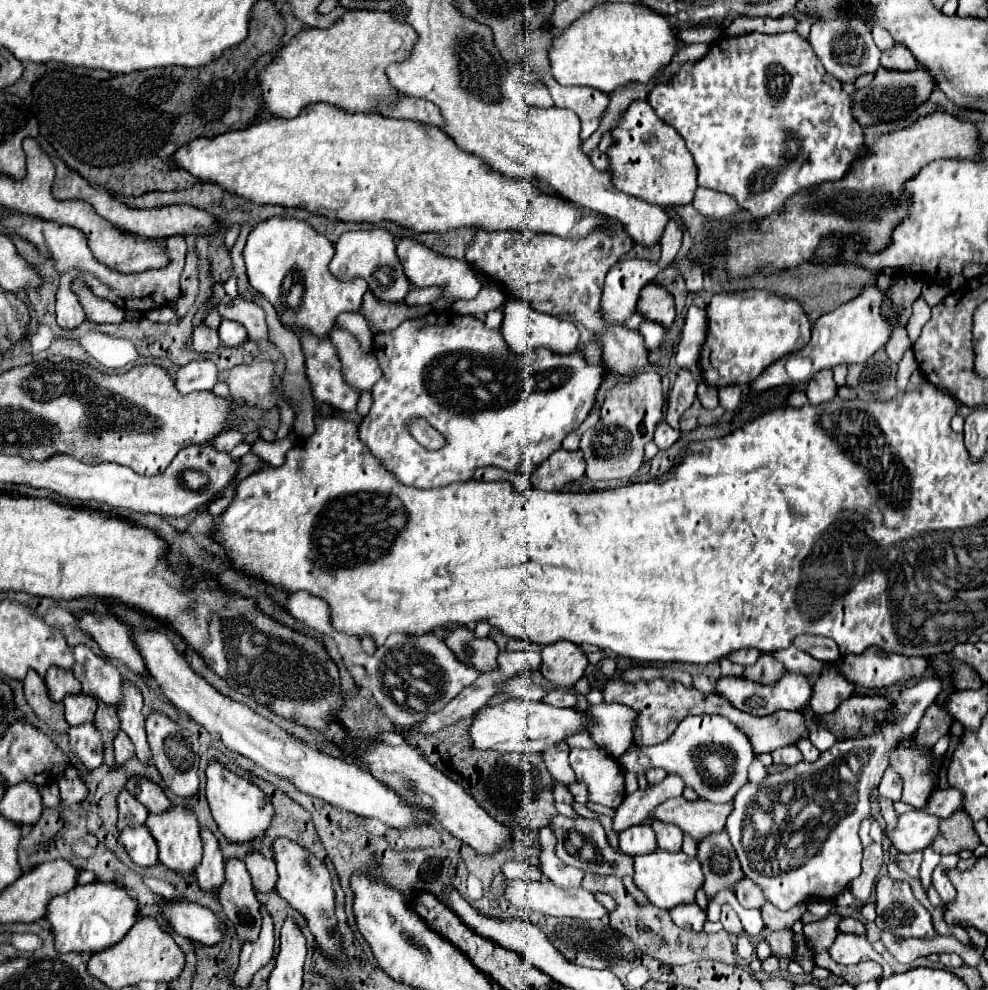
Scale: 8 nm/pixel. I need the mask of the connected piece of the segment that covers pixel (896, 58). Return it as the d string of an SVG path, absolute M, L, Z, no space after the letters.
M895 44L887 52L883 52L881 66L887 70L901 70L901 72L919 68L919 64L915 64L915 58L911 56L911 52L907 52L907 48L899 48L899 44Z

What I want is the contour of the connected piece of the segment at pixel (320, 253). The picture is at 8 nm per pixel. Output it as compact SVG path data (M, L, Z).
M281 216L259 222L243 250L249 284L263 294L277 310L283 324L295 324L315 336L327 336L341 312L357 312L367 290L363 278L339 280L327 270L333 244L303 220Z

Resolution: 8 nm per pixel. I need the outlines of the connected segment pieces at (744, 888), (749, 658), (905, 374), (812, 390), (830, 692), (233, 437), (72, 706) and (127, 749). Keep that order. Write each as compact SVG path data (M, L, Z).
M743 878L739 884L735 884L735 896L737 896L739 904L743 904L745 908L761 908L765 904L765 896L763 896L761 888L747 878Z
M743 648L739 652L733 652L731 656L727 656L731 662L737 662L737 664L743 664L743 666L753 666L757 660L759 660L761 652L755 650L755 648Z
M909 348L903 356L903 360L899 362L899 370L897 370L897 386L899 390L905 390L909 384L909 376L917 370L917 360L913 356L913 350Z
M823 370L817 372L809 384L807 384L807 398L811 404L821 404L827 402L831 398L837 396L837 384L833 380L833 372L831 370Z
M827 672L827 676L819 676L813 686L811 708L815 714L823 716L833 712L843 700L853 696L855 684L843 680L843 676L835 676L835 672Z
M223 432L223 436L219 436L219 440L215 442L215 446L219 448L219 450L223 450L223 452L231 452L237 444L241 444L243 442L243 434L241 432Z
M69 694L69 696L65 696L63 704L65 704L65 720L71 726L79 726L83 722L93 722L93 716L97 710L97 702L93 696Z
M119 732L115 738L115 764L127 762L131 756L135 756L135 748L125 732Z

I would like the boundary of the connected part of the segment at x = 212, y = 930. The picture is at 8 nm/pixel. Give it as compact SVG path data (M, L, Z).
M193 902L165 904L165 918L177 934L203 946L217 946L223 936L223 922L209 910Z

